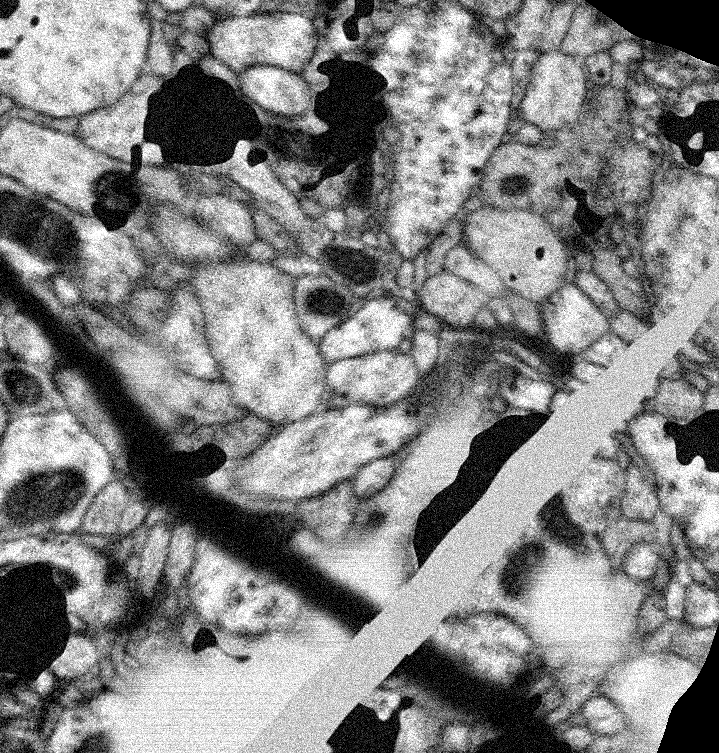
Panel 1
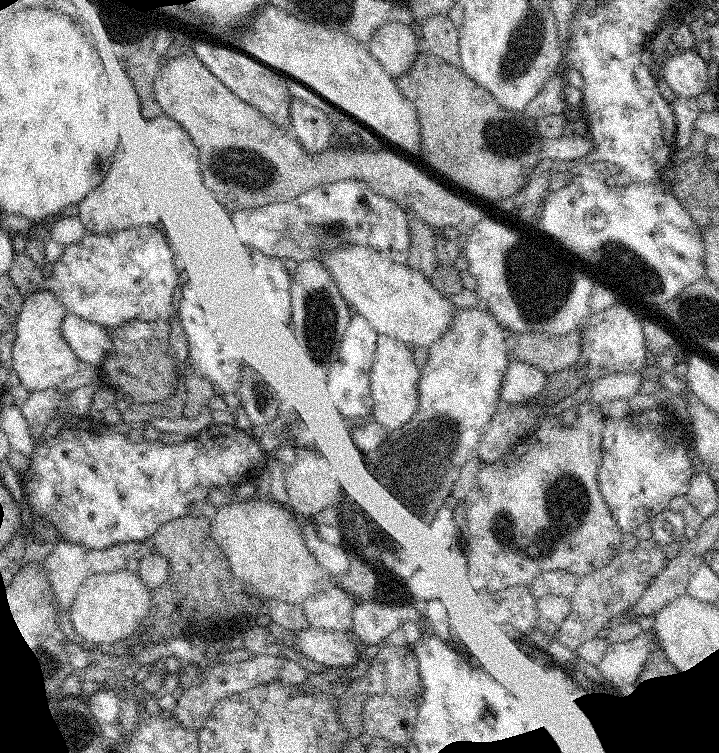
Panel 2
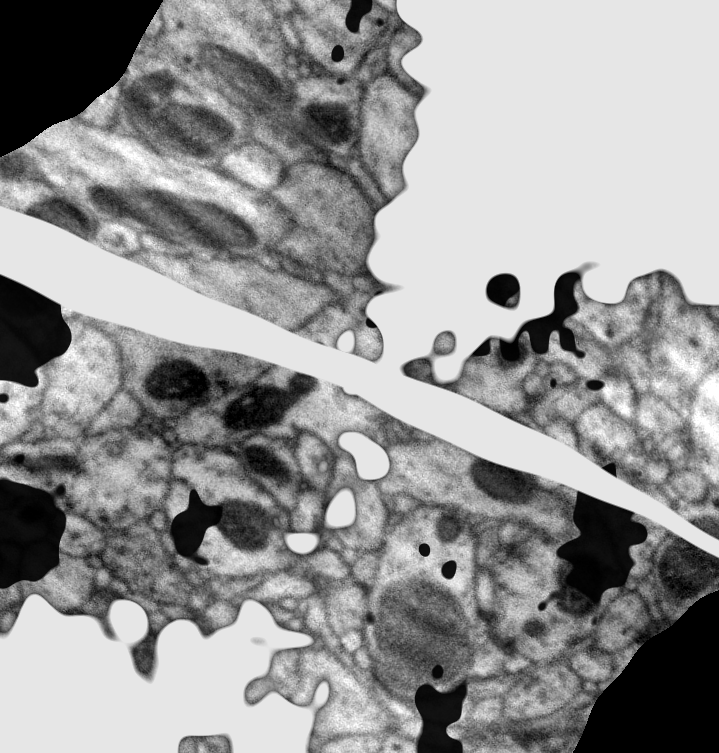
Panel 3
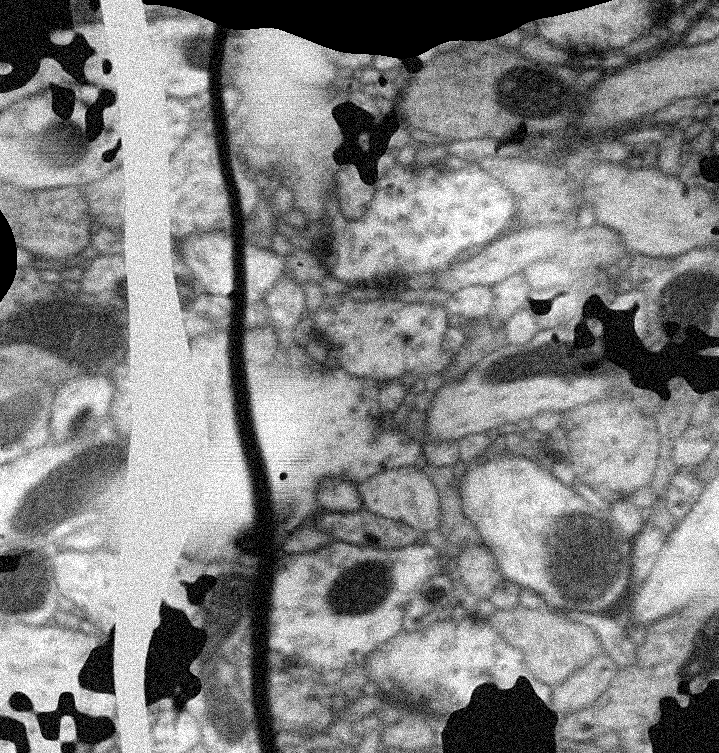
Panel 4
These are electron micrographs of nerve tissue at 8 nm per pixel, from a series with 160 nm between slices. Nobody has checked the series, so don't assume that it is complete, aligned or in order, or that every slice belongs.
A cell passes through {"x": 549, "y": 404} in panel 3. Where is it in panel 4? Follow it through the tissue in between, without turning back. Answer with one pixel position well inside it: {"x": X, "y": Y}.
{"x": 511, "y": 295}

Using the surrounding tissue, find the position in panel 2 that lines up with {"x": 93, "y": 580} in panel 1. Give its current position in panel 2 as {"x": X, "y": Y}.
{"x": 613, "y": 84}

